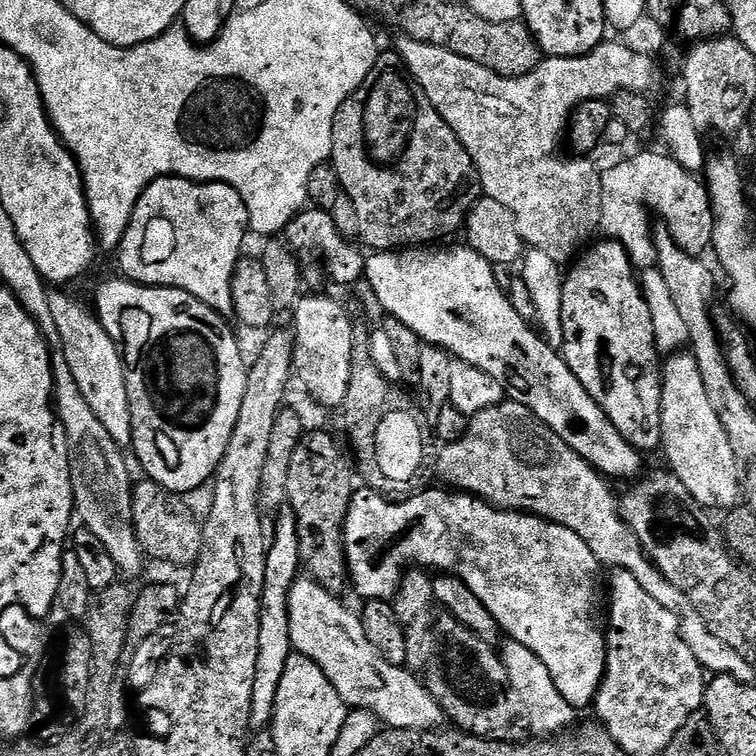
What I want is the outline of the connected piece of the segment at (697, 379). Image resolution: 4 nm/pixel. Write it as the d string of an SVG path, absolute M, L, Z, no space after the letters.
M678 351L663 361L660 389L662 390L662 434L664 435L662 453L664 452L665 458L668 459L667 467L682 482L682 486L690 490L692 497L705 508L709 510L735 508L742 500L742 464L734 446L730 444L726 426L722 424L718 410L714 410L714 402L710 402L710 394L706 394L706 382L702 380L702 370L698 368L698 362L691 351Z

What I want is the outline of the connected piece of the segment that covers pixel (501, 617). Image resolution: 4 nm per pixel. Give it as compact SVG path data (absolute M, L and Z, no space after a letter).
M357 487L344 523L344 549L348 555L348 574L351 587L353 589L356 587L357 594L362 598L361 601L387 600L392 602L395 601L396 594L400 590L404 573L409 571L413 565L425 570L437 568L435 570L437 573L457 576L462 582L466 582L466 586L470 586L470 590L474 594L478 594L482 606L486 606L486 610L490 610L497 625L503 631L505 628L511 639L522 642L522 646L526 646L528 650L534 650L534 654L538 654L538 658L542 658L546 670L550 670L550 678L554 678L554 686L558 686L558 694L562 694L562 698L566 698L566 702L570 702L572 707L577 710L583 710L587 704L589 707L595 701L596 691L604 683L604 670L608 666L608 638L602 624L600 628L600 571L602 571L602 565L600 559L594 554L594 550L590 550L590 546L586 546L586 542L581 536L574 534L574 530L561 524L553 524L552 521L546 520L542 516L533 516L526 512L510 512L459 490L440 488L432 488L429 492L420 492L417 496L412 494L407 498L389 498L373 488Z

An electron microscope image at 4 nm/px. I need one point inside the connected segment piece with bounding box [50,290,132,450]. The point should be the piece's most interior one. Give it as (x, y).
(96, 361)

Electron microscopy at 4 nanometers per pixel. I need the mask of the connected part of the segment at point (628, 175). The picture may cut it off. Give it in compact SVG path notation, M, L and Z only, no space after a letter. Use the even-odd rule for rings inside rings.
M648 150L640 152L600 174L602 182L601 233L620 243L638 270L658 264L654 226L646 208L654 210L674 238L676 245L691 256L705 255L712 245L713 210L707 185L695 174L685 170L668 153ZM700 180L700 181L699 181ZM604 232L604 233L603 233Z

